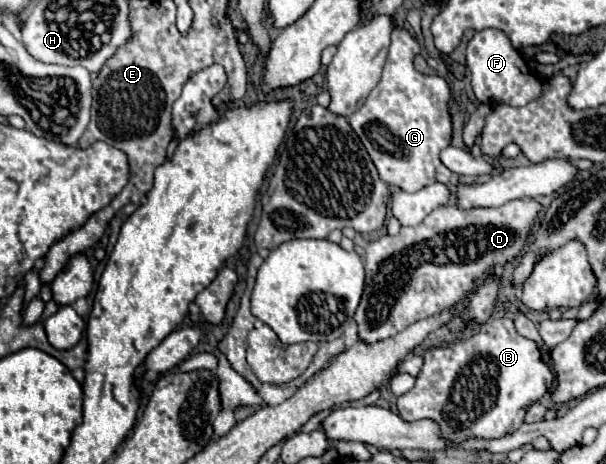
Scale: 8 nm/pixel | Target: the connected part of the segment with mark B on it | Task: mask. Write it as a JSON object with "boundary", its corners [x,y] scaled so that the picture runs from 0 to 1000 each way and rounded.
{"boundary":[[[805,690],[792,703],[789,720],[752,741],[700,759],[700,789],[686,810],[683,836],[657,858],[657,892],[670,909],[686,909],[700,901],[716,905],[719,914],[726,914],[733,948],[746,948],[746,961],[776,944],[828,944],[858,922],[871,875],[904,845],[911,819],[914,810],[908,793],[894,780],[888,746],[878,733],[858,724],[848,711],[845,690]]]}

